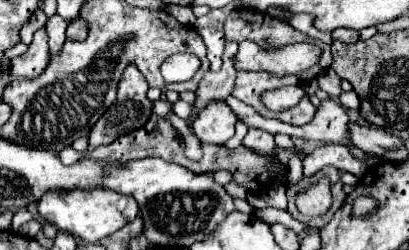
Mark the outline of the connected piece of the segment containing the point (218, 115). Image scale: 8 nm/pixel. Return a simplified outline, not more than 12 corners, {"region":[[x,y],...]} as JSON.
{"region":[[210,102],[194,122],[204,144],[234,136],[236,114],[226,102]]}

